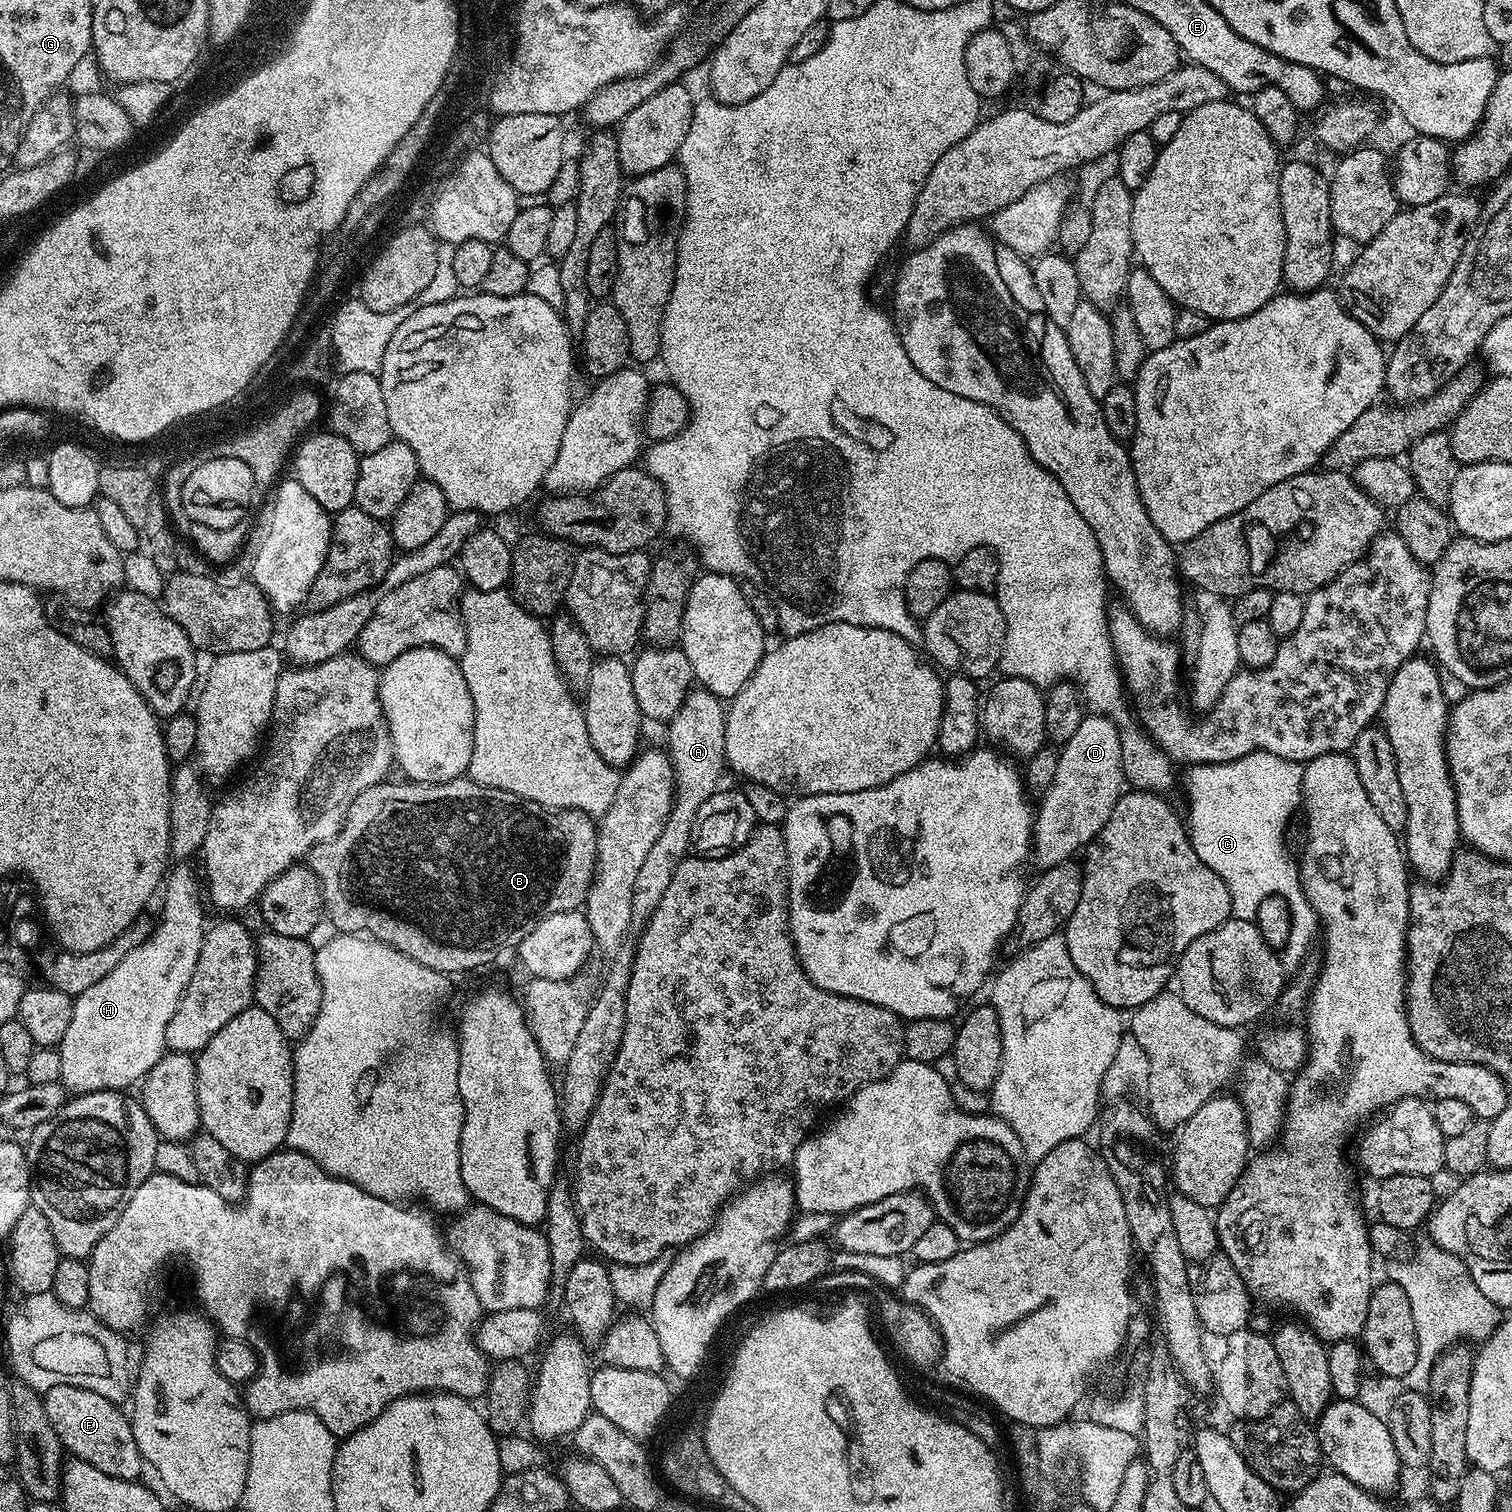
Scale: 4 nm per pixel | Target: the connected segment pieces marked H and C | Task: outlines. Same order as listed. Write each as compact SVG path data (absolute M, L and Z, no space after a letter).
M178 862L169 869L160 896L163 902L161 921L155 923L148 940L126 954L118 966L110 970L97 985L90 986L75 997L69 1028L58 1045L62 1071L60 1081L69 1093L80 1095L126 1090L128 1086L137 1085L144 1079L164 1056L166 1027L197 968L198 954L201 953L206 931L204 910L200 902L202 888L201 885L199 888L198 878L189 866L189 863Z
M1251 752L1242 758L1238 758L1234 762L1222 762L1221 764L1193 764L1187 769L1188 777L1183 777L1182 784L1188 787L1188 816L1186 812L1186 827L1190 833L1193 850L1198 854L1198 858L1202 858L1202 862L1206 866L1210 866L1210 870L1214 870L1214 874L1218 878L1222 878L1222 882L1226 882L1226 890L1230 890L1230 902L1232 903L1232 916L1237 920L1255 921L1256 911L1262 904L1262 900L1271 896L1281 896L1289 906L1289 914L1292 916L1292 925L1290 926L1289 940L1283 946L1279 953L1280 961L1284 967L1285 973L1295 974L1300 971L1305 960L1309 959L1312 943L1317 943L1318 933L1321 931L1320 919L1316 917L1316 912L1310 906L1310 902L1306 898L1304 889L1300 886L1300 870L1295 859L1288 857L1288 848L1284 845L1284 835L1288 832L1288 823L1292 820L1292 815L1297 815L1298 809L1302 804L1302 778L1304 777L1303 767L1297 761L1287 760L1286 758L1278 758L1278 754L1270 754L1269 752Z

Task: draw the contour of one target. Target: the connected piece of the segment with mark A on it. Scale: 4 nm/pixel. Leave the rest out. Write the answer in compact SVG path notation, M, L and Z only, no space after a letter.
M696 686L682 702L678 714L674 714L674 718L667 721L668 745L666 745L666 751L672 759L672 769L676 775L676 792L672 795L672 809L666 818L666 826L662 826L662 834L658 834L654 846L650 846L650 851L646 853L642 867L638 869L638 878L634 881L634 898L630 908L631 931L633 933L639 934L648 925L652 911L658 906L658 902L662 902L662 894L666 894L666 889L670 887L670 878L674 878L674 870L678 870L680 863L688 859L692 846L694 818L698 818L698 810L702 806L702 802L706 802L706 798L710 798L721 787L720 775L726 772L724 758L725 715L726 708L721 697Z

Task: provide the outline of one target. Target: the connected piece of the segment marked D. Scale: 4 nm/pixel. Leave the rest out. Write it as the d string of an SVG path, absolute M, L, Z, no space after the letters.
M1099 714L1085 715L1083 722L1078 726L1078 730L1074 730L1074 734L1070 734L1068 740L1063 741L1062 747L1059 749L1060 757L1058 758L1058 770L1054 773L1054 782L1050 782L1050 790L1046 790L1046 794L1039 801L1038 807L1034 812L1034 864L1036 860L1037 869L1043 870L1053 868L1059 864L1069 863L1073 859L1072 856L1087 848L1090 841L1102 830L1102 826L1106 826L1106 822L1110 822L1110 814L1114 814L1114 806L1118 806L1121 796L1126 791L1126 777L1124 774L1124 759L1122 758L1122 738L1118 734L1118 730L1114 726L1114 722L1109 716Z

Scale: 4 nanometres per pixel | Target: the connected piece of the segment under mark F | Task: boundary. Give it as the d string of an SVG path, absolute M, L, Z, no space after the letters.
M69 1384L54 1386L49 1392L43 1393L43 1397L46 1414L50 1417L50 1426L54 1426L61 1444L64 1445L65 1453L69 1457L82 1462L90 1462L90 1466L98 1466L102 1474L110 1474L114 1478L141 1479L140 1471L145 1471L146 1468L144 1457L138 1450L138 1442L134 1442L131 1419L121 1405L110 1402L110 1398L102 1398L102 1394L94 1394L94 1390L82 1390L82 1386L70 1386Z

